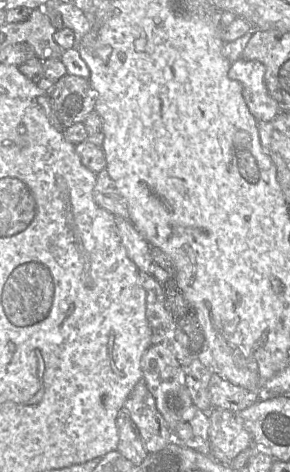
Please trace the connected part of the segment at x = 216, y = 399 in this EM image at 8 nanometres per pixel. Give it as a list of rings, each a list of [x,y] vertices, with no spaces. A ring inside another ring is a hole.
[[[213,373],[210,379],[209,392],[213,409],[226,409],[233,412],[240,412],[264,397],[262,392],[251,392],[231,384],[217,373]]]

